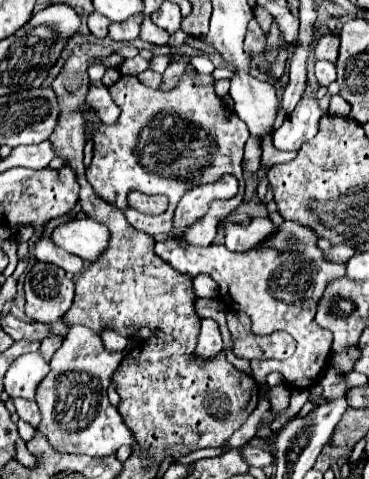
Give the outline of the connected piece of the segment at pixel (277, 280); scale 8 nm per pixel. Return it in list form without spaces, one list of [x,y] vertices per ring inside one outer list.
[[[229,174],[215,184],[205,184],[187,192],[175,210],[173,230],[167,234],[167,240],[155,242],[155,254],[189,276],[197,276],[199,272],[209,274],[219,284],[219,298],[225,306],[229,310],[245,312],[253,322],[255,334],[273,334],[277,330],[289,332],[297,340],[297,350],[291,360],[251,360],[253,378],[263,382],[269,372],[279,372],[291,388],[307,388],[319,380],[319,374],[329,364],[329,350],[333,342],[331,330],[325,330],[315,322],[317,302],[329,280],[345,274],[345,266],[325,262],[323,252],[315,244],[317,234],[297,222],[283,222],[277,234],[265,240],[265,246],[245,254],[233,254],[223,244],[207,247],[179,244],[179,240],[185,240],[185,230],[206,214],[211,202],[230,199],[237,192],[238,182]]]

